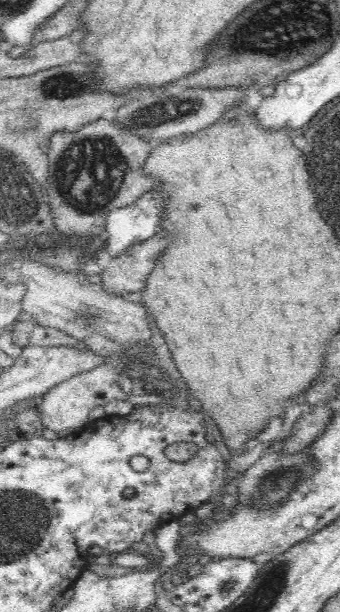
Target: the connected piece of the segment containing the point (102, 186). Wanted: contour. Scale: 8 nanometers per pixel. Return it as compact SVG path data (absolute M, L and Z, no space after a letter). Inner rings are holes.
M98 119L78 128L78 131L56 132L49 139L48 159L50 159L50 171L48 171L49 205L52 207L53 223L62 234L84 238L102 234L106 227L106 217L110 211L136 204L146 193L160 187L160 181L154 181L152 177L146 177L143 171L143 163L150 153L150 143L144 139L138 139L125 129L118 129L118 125L112 125L106 119ZM110 181L116 183L116 193L110 189Z

